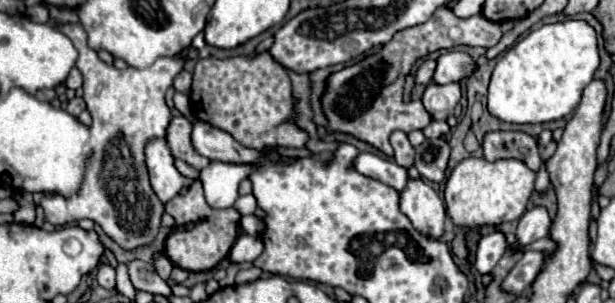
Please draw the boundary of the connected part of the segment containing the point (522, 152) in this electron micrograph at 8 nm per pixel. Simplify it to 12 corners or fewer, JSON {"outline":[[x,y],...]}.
{"outline":[[486,132],[482,150],[490,162],[542,164],[536,140],[526,132]]}

